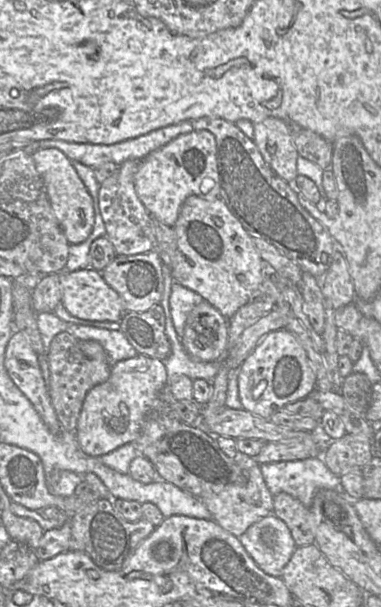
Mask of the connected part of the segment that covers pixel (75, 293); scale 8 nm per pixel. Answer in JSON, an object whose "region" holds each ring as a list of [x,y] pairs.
{"region":[[[91,267],[60,273],[62,304],[74,317],[119,322],[127,312],[119,294]]]}

